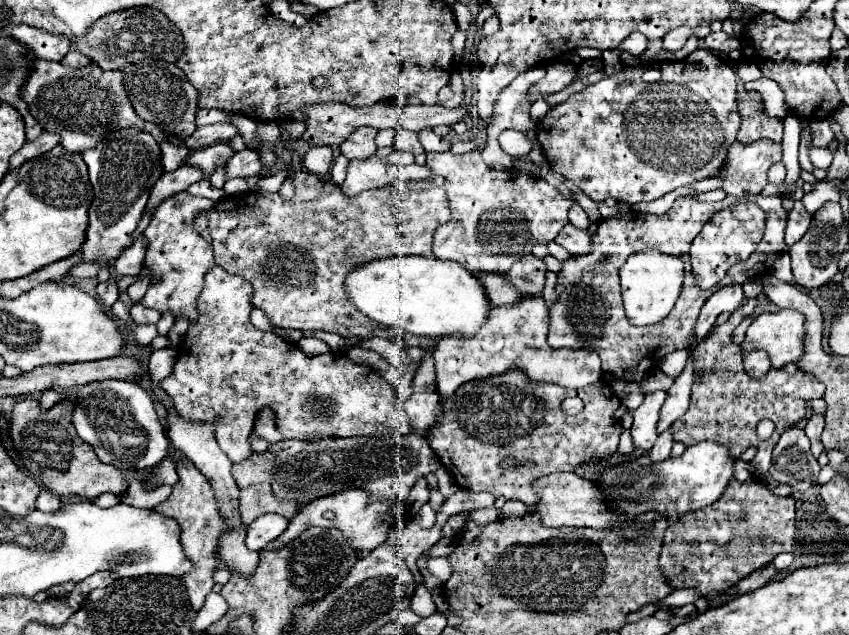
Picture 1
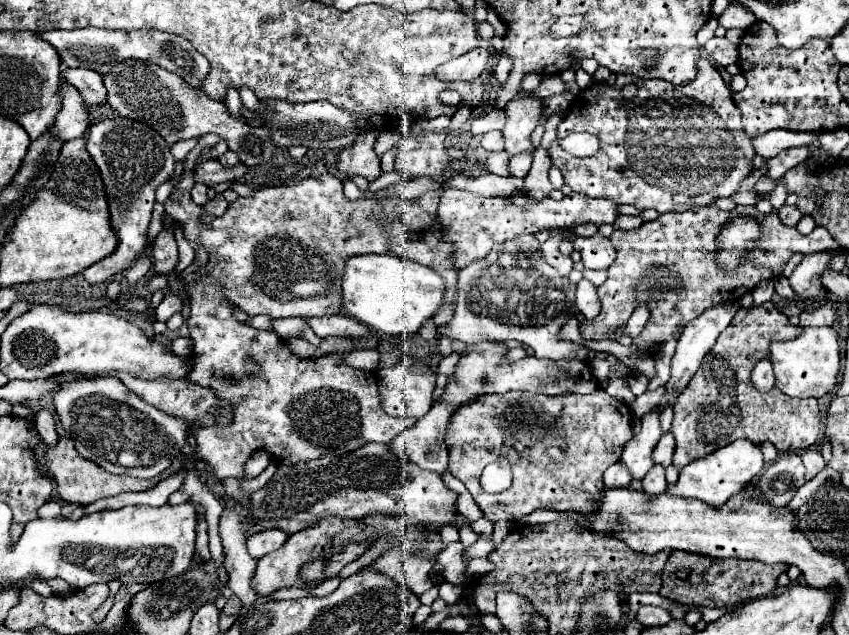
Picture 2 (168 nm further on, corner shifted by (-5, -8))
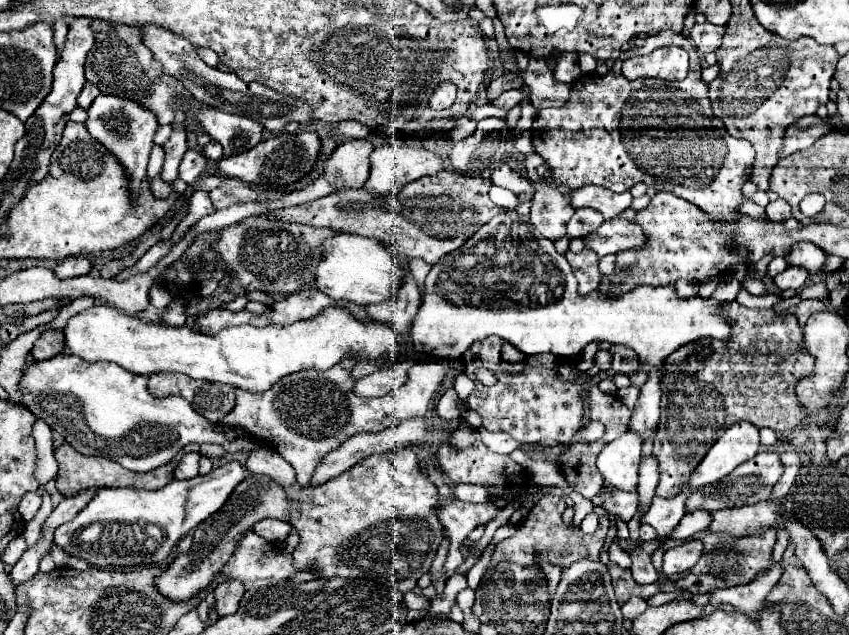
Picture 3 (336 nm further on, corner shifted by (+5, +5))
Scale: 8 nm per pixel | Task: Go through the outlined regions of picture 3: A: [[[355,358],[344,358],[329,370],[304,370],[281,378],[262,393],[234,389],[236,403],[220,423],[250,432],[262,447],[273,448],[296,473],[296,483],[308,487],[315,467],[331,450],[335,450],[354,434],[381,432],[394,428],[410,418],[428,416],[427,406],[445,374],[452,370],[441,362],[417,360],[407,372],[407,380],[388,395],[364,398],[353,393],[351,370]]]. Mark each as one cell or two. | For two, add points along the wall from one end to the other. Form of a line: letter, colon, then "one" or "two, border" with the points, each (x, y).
A: one

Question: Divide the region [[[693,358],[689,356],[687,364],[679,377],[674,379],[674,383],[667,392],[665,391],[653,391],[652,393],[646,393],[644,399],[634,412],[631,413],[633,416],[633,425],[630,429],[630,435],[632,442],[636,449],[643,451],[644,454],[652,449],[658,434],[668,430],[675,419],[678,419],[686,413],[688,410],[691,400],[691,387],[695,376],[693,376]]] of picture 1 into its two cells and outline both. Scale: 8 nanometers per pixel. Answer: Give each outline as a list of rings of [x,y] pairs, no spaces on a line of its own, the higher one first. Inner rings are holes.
[[[689,356],[687,364],[679,377],[674,379],[674,383],[667,390],[667,399],[663,403],[657,424],[657,433],[668,430],[675,419],[686,413],[691,400],[691,387],[695,376],[693,376],[693,358]]]
[[[665,391],[646,393],[641,405],[631,413],[633,416],[633,425],[630,429],[632,442],[634,447],[643,451],[644,454],[648,454],[658,438],[659,414],[666,399],[667,392]]]

